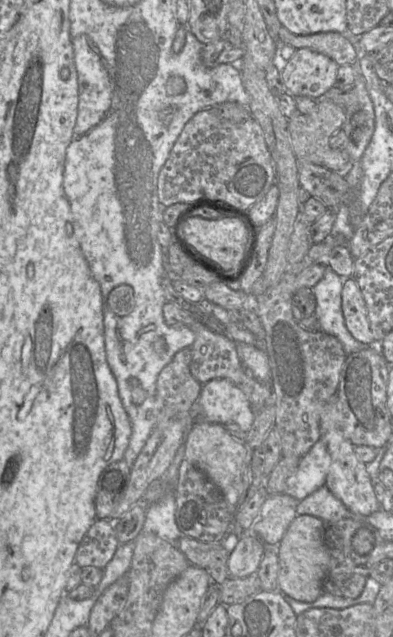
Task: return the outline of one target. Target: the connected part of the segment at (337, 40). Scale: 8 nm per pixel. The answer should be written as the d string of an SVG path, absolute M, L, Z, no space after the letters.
M281 26L278 33L278 43L288 44L295 48L307 48L321 53L336 64L354 64L357 54L351 42L342 34L337 32L323 32L309 35L296 35Z

